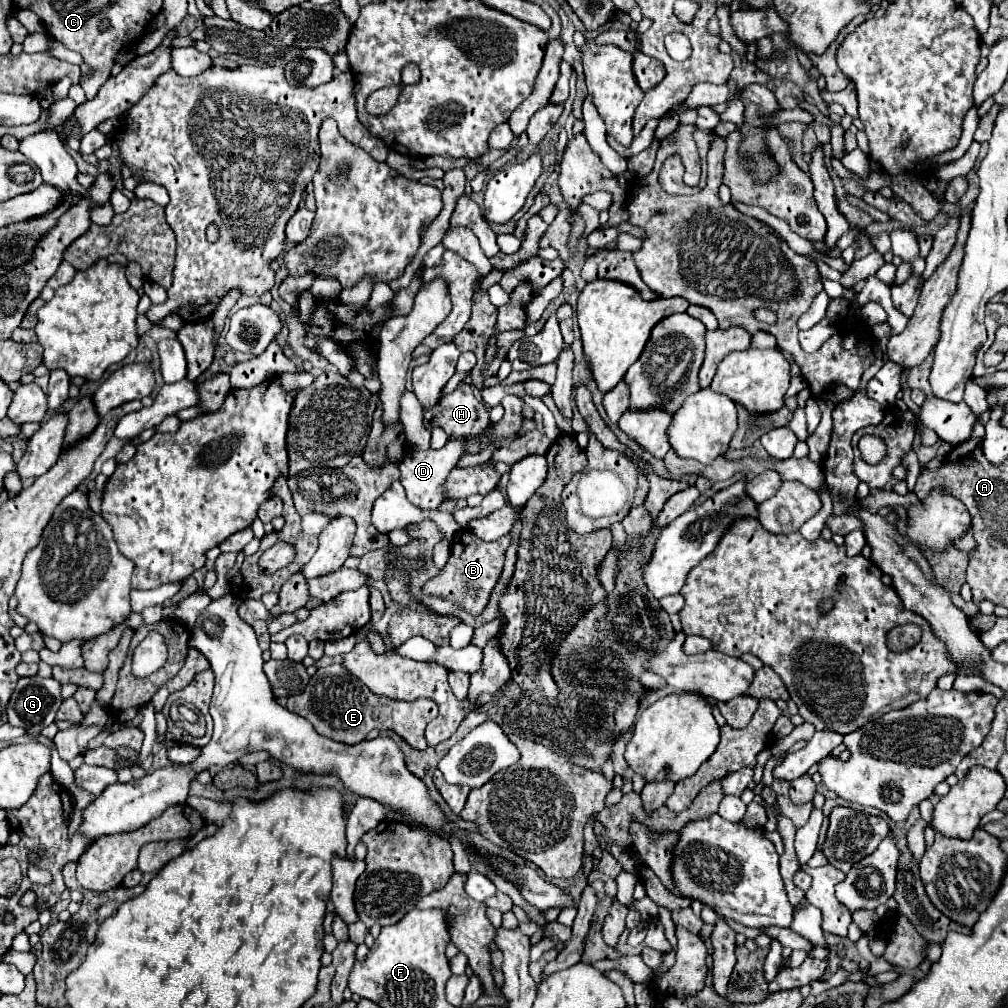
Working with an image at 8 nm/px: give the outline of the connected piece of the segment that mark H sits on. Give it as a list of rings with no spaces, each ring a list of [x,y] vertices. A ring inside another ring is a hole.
[[[460,383],[454,393],[442,397],[430,411],[424,413],[426,429],[440,425],[448,435],[464,437],[486,429],[490,423],[486,407],[478,401],[470,385]]]

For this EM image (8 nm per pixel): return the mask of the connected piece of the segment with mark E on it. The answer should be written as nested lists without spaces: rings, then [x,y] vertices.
[[[334,663],[328,667],[318,669],[306,689],[298,695],[288,697],[286,707],[304,719],[308,719],[314,729],[340,743],[360,743],[366,739],[366,735],[372,729],[392,729],[398,735],[402,735],[412,747],[416,749],[426,749],[428,743],[424,739],[424,729],[426,725],[438,715],[438,707],[430,699],[418,699],[418,701],[398,701],[398,699],[388,699],[384,695],[372,693],[358,677],[354,677],[344,665]]]

